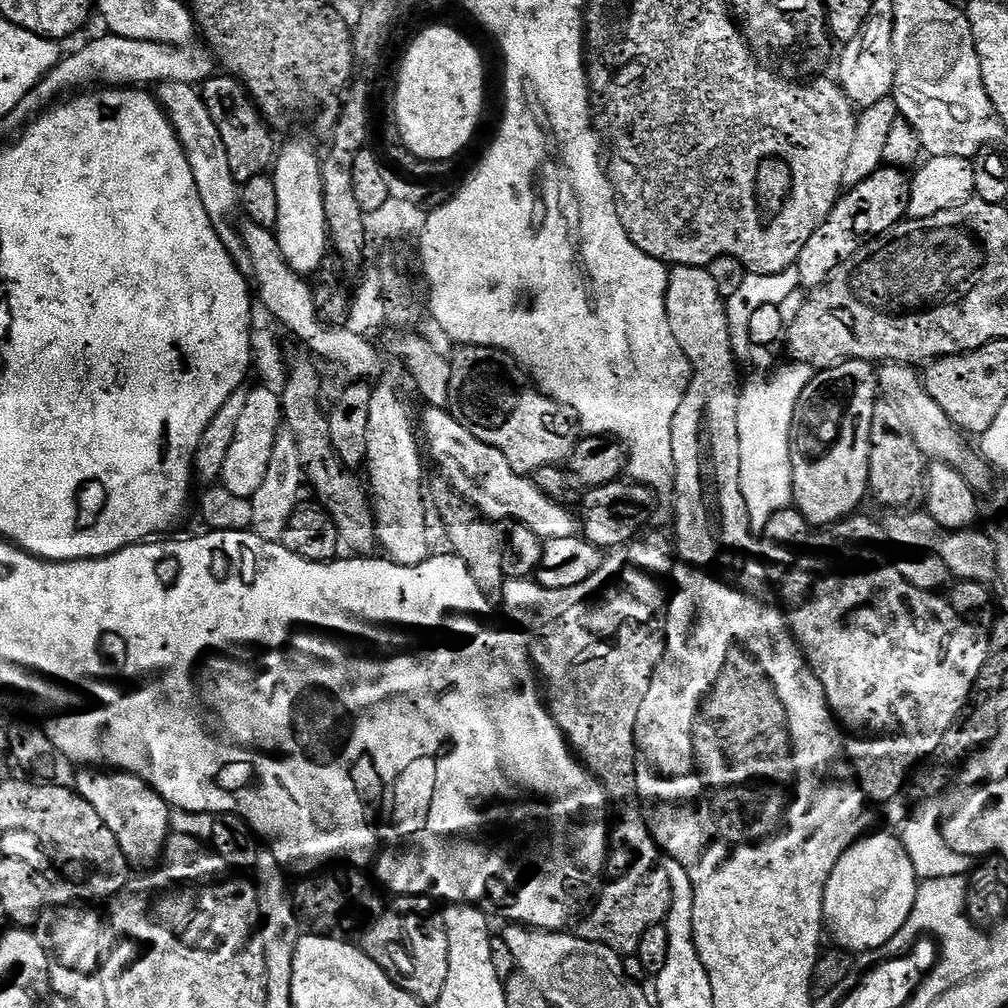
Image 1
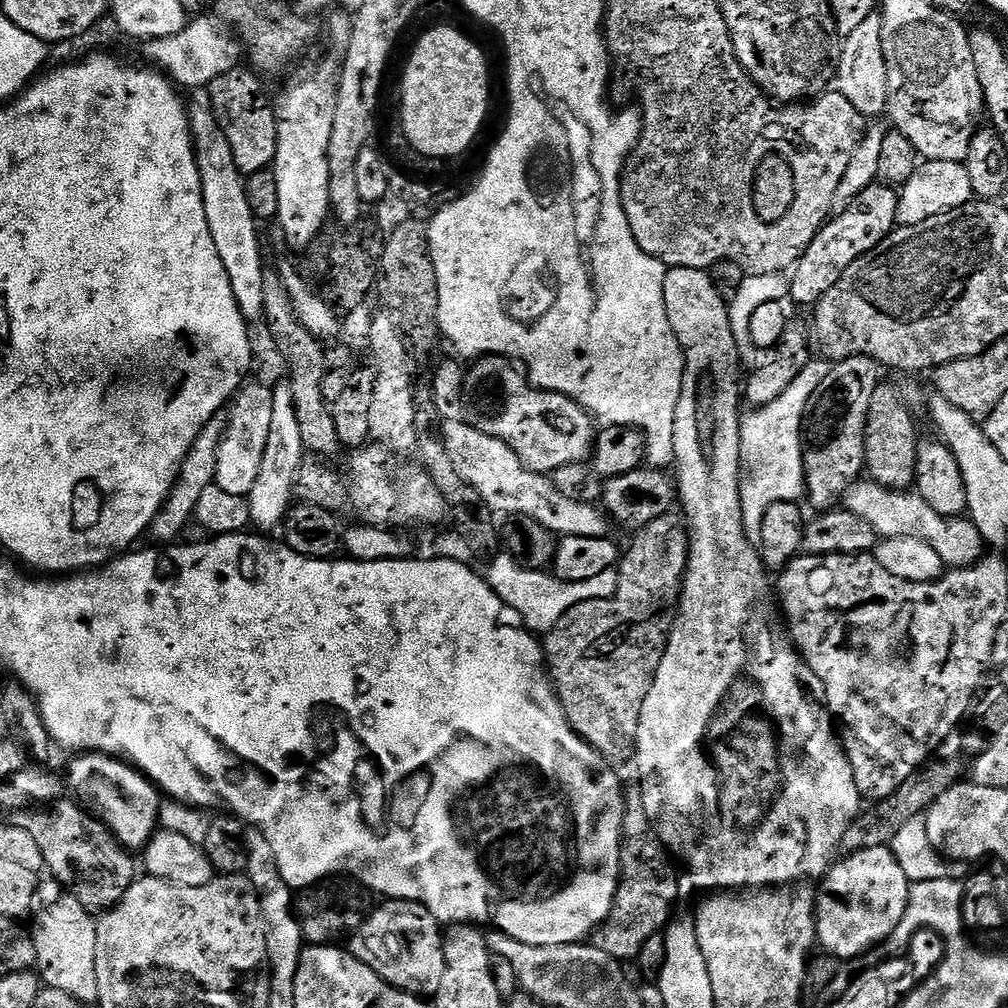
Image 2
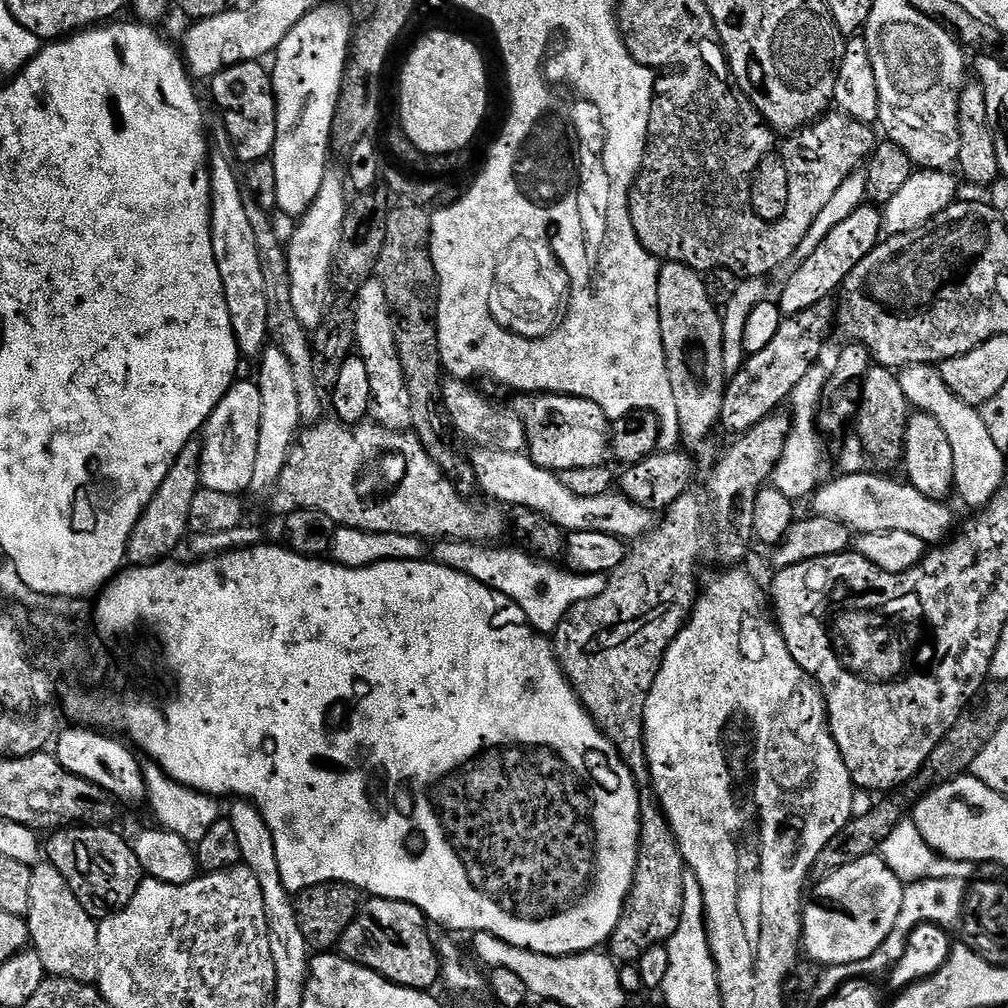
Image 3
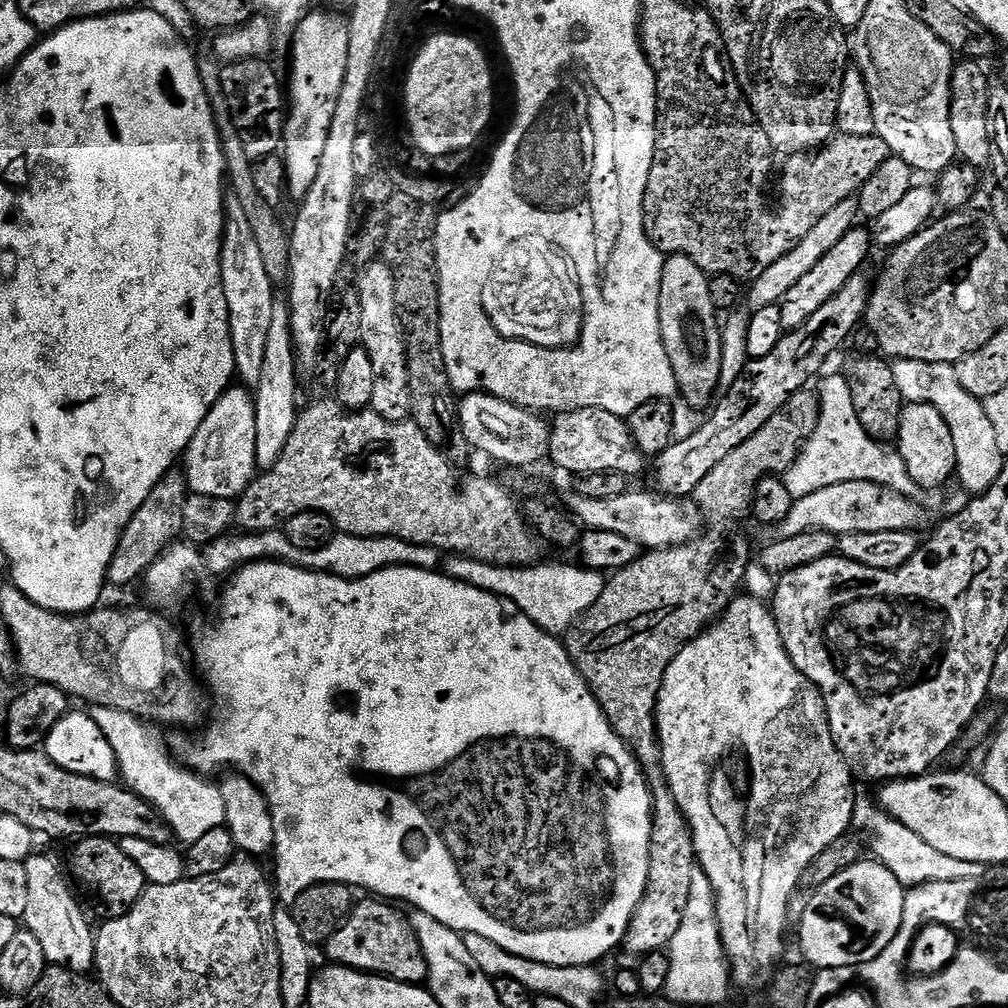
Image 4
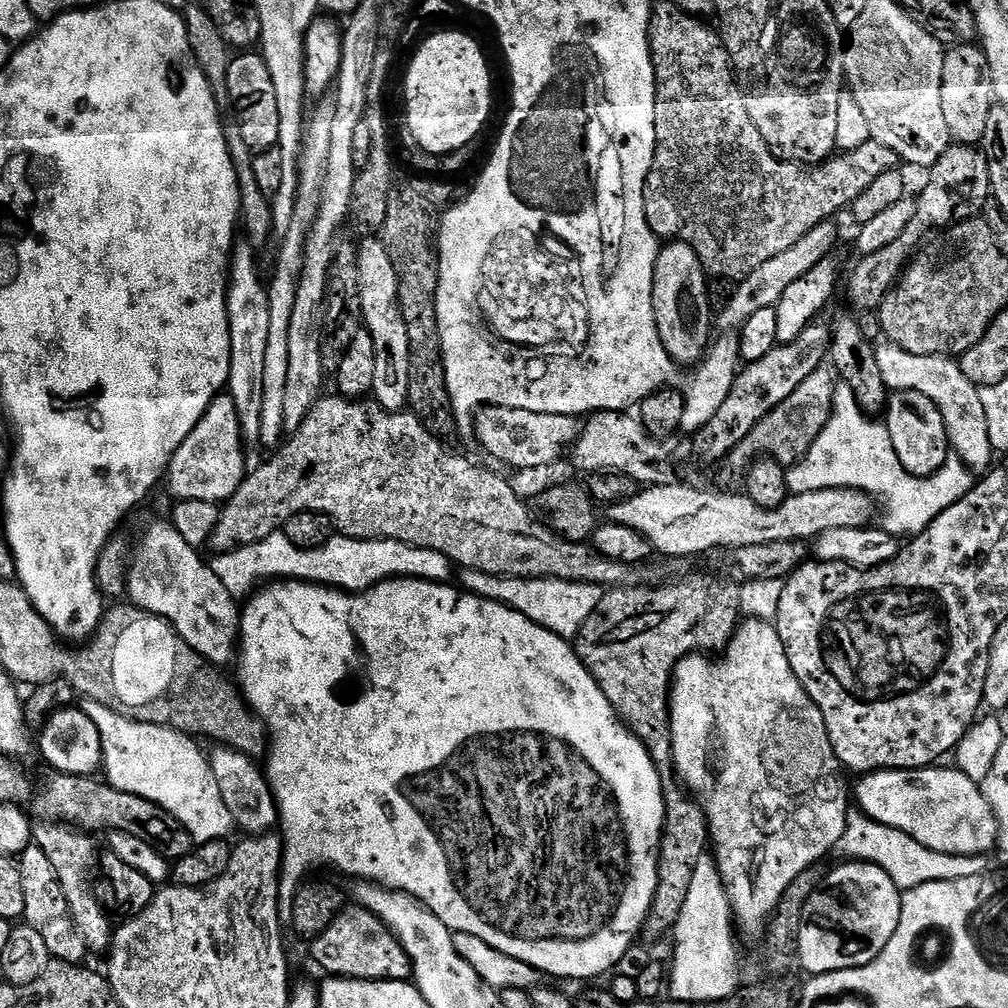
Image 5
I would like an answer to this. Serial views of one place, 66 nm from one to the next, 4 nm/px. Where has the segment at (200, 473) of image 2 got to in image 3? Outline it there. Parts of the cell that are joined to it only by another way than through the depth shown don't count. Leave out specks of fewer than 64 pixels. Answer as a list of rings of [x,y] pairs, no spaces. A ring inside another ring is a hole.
[[[199,439],[186,442],[182,454],[170,465],[170,474],[162,478],[162,486],[150,498],[138,526],[128,539],[127,563],[132,566],[154,564],[173,555],[176,547],[185,543],[190,532],[190,505],[194,503],[194,494],[202,487],[200,482],[200,445]]]

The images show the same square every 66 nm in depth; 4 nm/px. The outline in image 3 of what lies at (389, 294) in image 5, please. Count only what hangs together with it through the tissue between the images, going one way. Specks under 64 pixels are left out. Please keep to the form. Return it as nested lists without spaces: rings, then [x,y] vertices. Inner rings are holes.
[[[369,278],[355,289],[356,326],[355,351],[366,362],[366,371],[370,373],[370,390],[372,391],[371,419],[383,428],[397,430],[411,429],[410,394],[406,390],[406,378],[402,374],[402,362],[396,349],[396,330],[392,311],[386,298],[386,286],[378,278]]]

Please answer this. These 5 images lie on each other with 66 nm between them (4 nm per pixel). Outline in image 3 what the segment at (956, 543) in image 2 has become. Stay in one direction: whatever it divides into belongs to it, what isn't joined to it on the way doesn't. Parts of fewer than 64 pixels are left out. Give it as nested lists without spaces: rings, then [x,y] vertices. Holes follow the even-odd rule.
[[[871,471],[840,474],[837,480],[832,480],[829,484],[821,483],[811,497],[811,511],[815,515],[842,522],[856,534],[903,530],[905,534],[922,538],[925,546],[939,546],[953,535],[952,527],[955,526],[956,520],[947,508],[947,503],[926,498],[926,494],[918,494],[918,490],[914,490],[910,483],[899,484],[888,477],[891,475]]]

